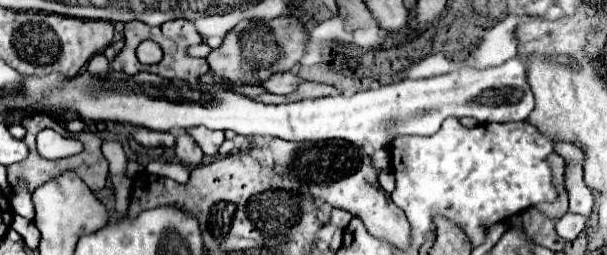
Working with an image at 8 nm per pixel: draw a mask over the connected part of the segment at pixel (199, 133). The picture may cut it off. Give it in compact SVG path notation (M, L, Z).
M196 126L188 130L188 134L194 138L194 142L202 148L206 156L216 156L220 144L224 142L224 132L220 130L208 130L206 126Z

